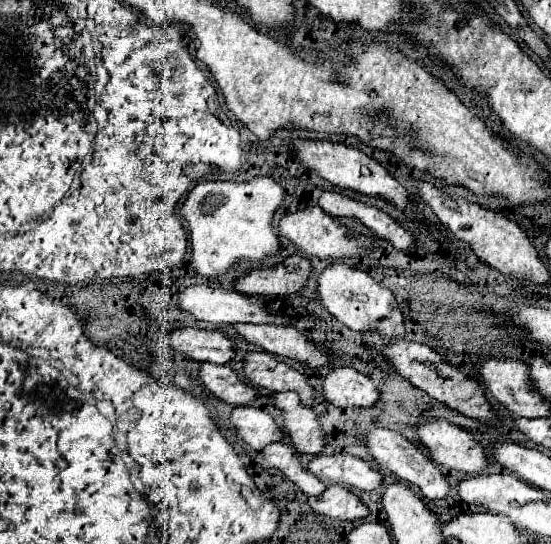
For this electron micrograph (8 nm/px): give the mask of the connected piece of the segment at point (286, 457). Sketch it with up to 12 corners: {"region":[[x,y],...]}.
{"region":[[270,443],[262,457],[306,495],[320,495],[324,483],[304,469],[294,447]]}

